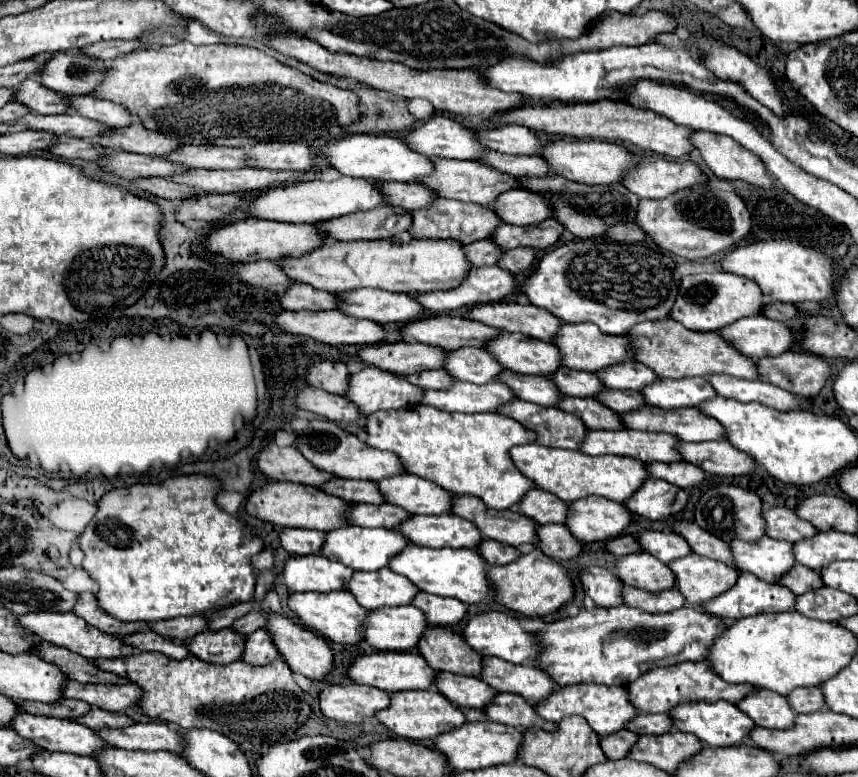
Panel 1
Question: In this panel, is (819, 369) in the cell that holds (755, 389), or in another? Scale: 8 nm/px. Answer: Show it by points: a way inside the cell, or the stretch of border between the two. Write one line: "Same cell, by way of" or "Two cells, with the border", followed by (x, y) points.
Two cells, with the border (759, 379), (764, 380), (769, 384), (774, 384), (776, 387), (783, 388), (784, 391), (790, 392), (792, 395), (808, 398), (809, 400)

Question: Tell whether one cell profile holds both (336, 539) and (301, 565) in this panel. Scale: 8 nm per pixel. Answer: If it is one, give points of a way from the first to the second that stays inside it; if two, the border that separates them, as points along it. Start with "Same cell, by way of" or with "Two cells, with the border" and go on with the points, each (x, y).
Two cells, with the border (320, 554), (321, 556), (325, 556), (325, 558), (332, 560), (333, 562), (340, 562), (341, 564), (345, 564), (345, 566), (352, 568), (354, 571)

